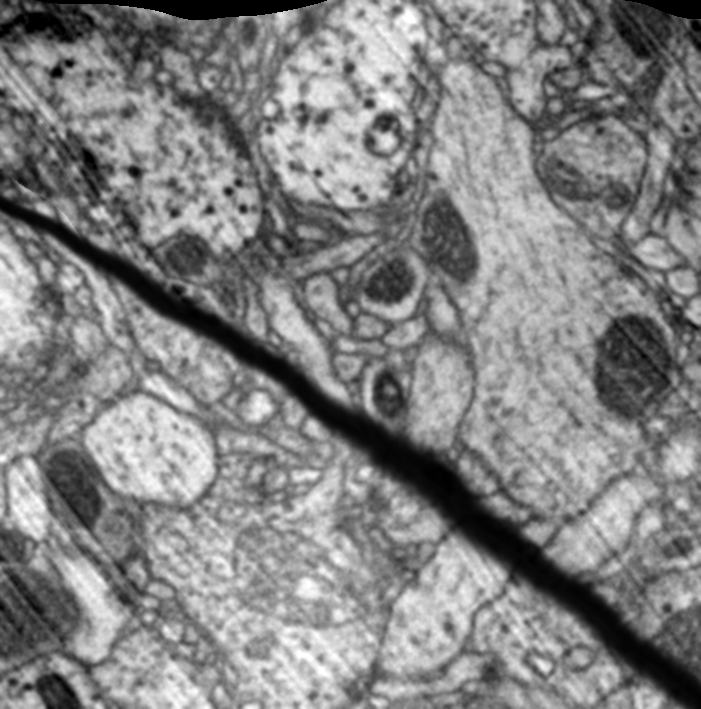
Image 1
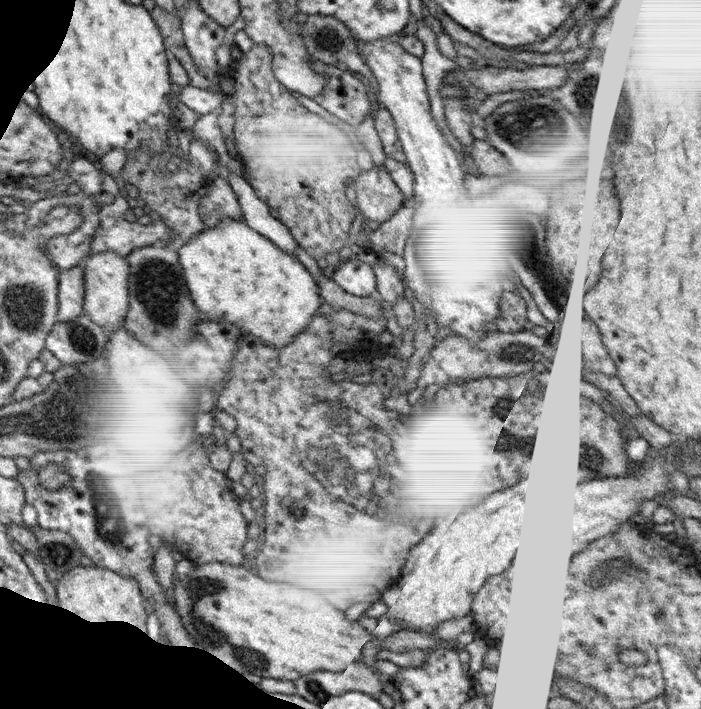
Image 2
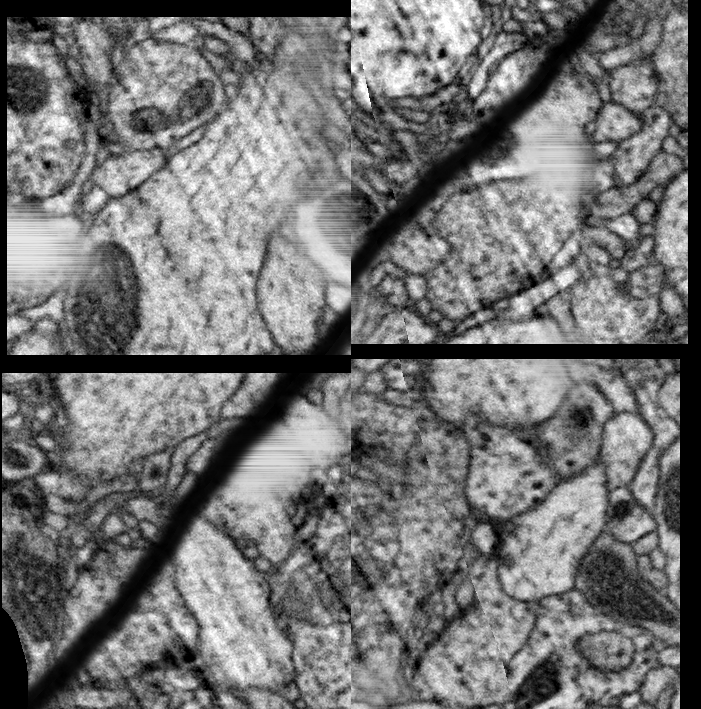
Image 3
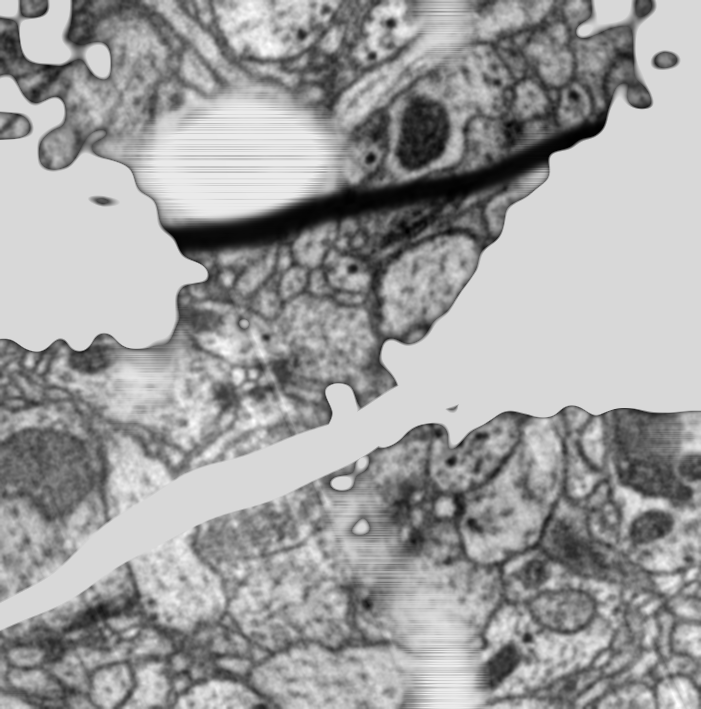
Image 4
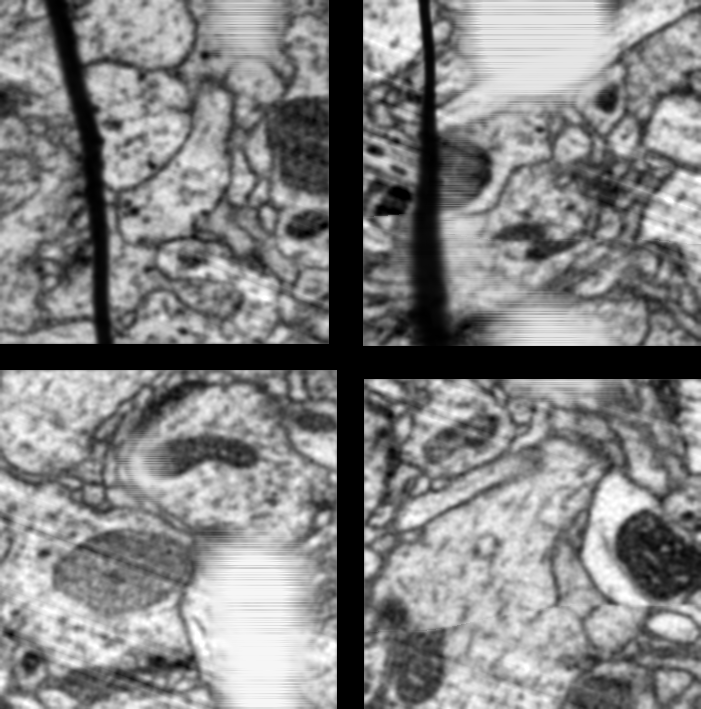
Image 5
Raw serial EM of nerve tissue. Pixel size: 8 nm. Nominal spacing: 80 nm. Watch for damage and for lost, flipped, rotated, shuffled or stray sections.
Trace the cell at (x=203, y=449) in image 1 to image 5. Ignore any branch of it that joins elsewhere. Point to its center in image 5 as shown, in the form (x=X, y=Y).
(x=143, y=24)

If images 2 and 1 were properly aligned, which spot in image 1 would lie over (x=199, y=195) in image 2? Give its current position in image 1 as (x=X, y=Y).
(x=85, y=368)

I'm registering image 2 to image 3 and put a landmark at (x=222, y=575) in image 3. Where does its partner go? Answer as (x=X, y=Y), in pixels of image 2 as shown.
(x=469, y=545)

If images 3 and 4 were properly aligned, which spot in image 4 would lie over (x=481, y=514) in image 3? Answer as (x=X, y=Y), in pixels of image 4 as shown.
(x=443, y=484)

